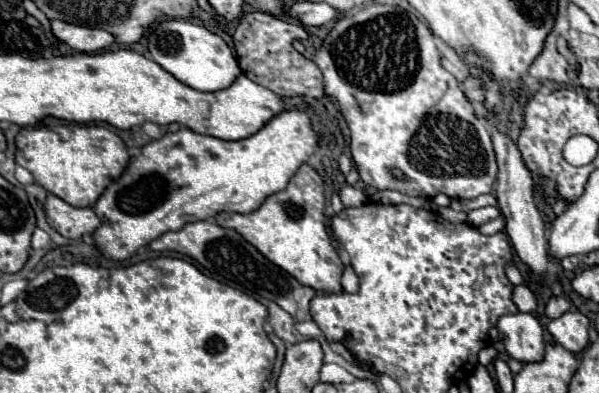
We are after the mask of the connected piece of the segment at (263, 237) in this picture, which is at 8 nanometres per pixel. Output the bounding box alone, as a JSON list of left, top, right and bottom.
[216,163,344,293]

